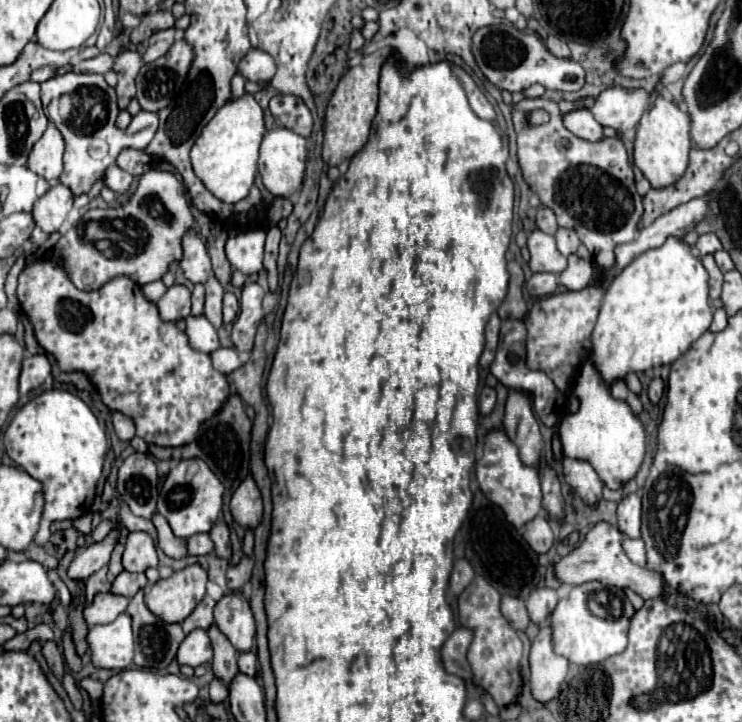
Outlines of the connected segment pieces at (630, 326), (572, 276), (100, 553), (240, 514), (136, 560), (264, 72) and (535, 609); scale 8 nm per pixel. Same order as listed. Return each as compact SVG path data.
M668 237L662 247L648 249L636 257L608 285L592 333L592 359L606 383L614 383L630 371L644 371L676 361L708 331L710 323L708 273L686 241Z
M578 255L568 257L568 267L558 275L558 281L568 291L580 291L588 287L594 279L594 265L588 259L580 259Z
M112 529L104 541L92 543L92 545L88 545L84 551L80 551L80 553L72 559L72 563L70 563L70 567L68 567L70 579L74 579L74 581L86 581L86 579L88 579L92 573L96 573L100 567L108 565L110 553L112 553L112 549L114 549L114 545L116 545L116 539L118 539L118 531Z
M248 475L234 491L230 511L234 521L238 521L242 527L254 529L262 521L262 497L252 475Z
M130 533L126 549L122 555L122 565L126 571L146 571L148 567L158 567L156 547L148 533Z
M250 49L246 57L240 61L238 71L248 79L256 83L268 83L276 73L276 63L272 55L264 53L262 49Z
M540 587L540 589L534 589L528 597L528 603L526 603L526 609L528 609L528 615L534 623L544 623L548 619L548 615L554 611L558 603L558 595L554 589L550 587Z

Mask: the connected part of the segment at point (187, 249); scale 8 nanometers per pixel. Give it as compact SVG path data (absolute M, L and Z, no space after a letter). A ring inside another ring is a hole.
M192 229L184 235L182 243L184 243L184 259L180 261L180 269L192 283L204 283L212 275L206 241L200 237L198 231Z

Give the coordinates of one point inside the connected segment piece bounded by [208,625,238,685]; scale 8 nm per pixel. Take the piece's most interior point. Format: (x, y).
(224, 663)

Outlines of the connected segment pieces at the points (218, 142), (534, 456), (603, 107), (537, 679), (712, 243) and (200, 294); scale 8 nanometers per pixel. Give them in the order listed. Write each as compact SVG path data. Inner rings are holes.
M244 93L240 99L228 101L204 127L202 135L192 147L192 165L194 173L200 177L204 187L216 195L220 201L236 203L244 199L254 185L258 147L266 127L260 105L250 93Z
M510 389L504 413L504 429L508 437L518 445L520 459L526 465L538 467L542 461L542 435L528 393Z
M608 87L596 97L590 111L600 125L608 125L616 131L628 131L638 125L640 115L650 105L650 99L652 95L642 87Z
M542 625L530 649L532 697L540 703L548 703L554 697L558 697L566 671L568 671L568 661L552 651L552 631L548 625Z
M706 233L706 235L700 235L700 239L696 243L696 249L698 249L700 257L704 257L708 253L720 251L722 249L722 243L720 243L720 239L714 233Z
M194 285L192 291L192 313L190 315L202 315L204 309L204 287L202 285Z

